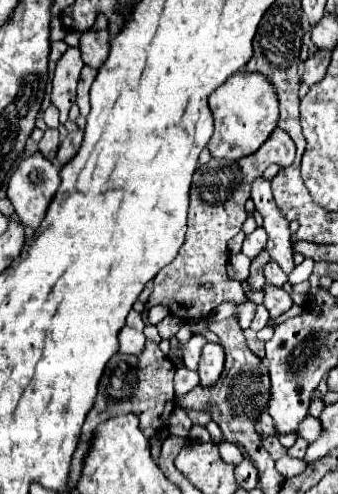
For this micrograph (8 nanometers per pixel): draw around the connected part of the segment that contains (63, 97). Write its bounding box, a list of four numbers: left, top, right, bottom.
[51,48,83,124]

